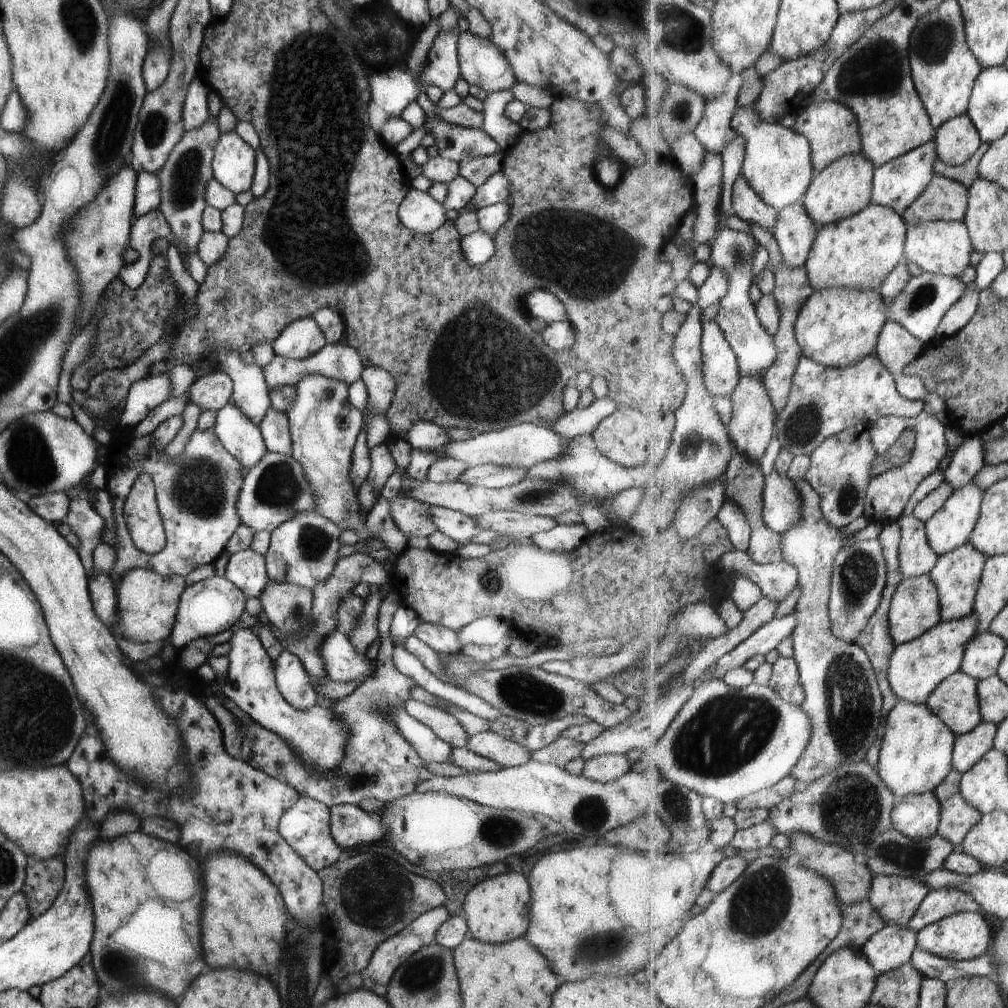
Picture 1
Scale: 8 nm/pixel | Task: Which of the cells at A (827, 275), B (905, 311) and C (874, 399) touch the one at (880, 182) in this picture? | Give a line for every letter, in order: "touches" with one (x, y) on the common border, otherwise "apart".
A: touches (889, 207)
B: apart
C: apart

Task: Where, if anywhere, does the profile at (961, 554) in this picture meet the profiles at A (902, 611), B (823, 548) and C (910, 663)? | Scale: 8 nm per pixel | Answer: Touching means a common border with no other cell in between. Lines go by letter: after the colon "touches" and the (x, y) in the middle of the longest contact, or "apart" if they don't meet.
A: touches (938, 595)
B: apart
C: touches (958, 618)

